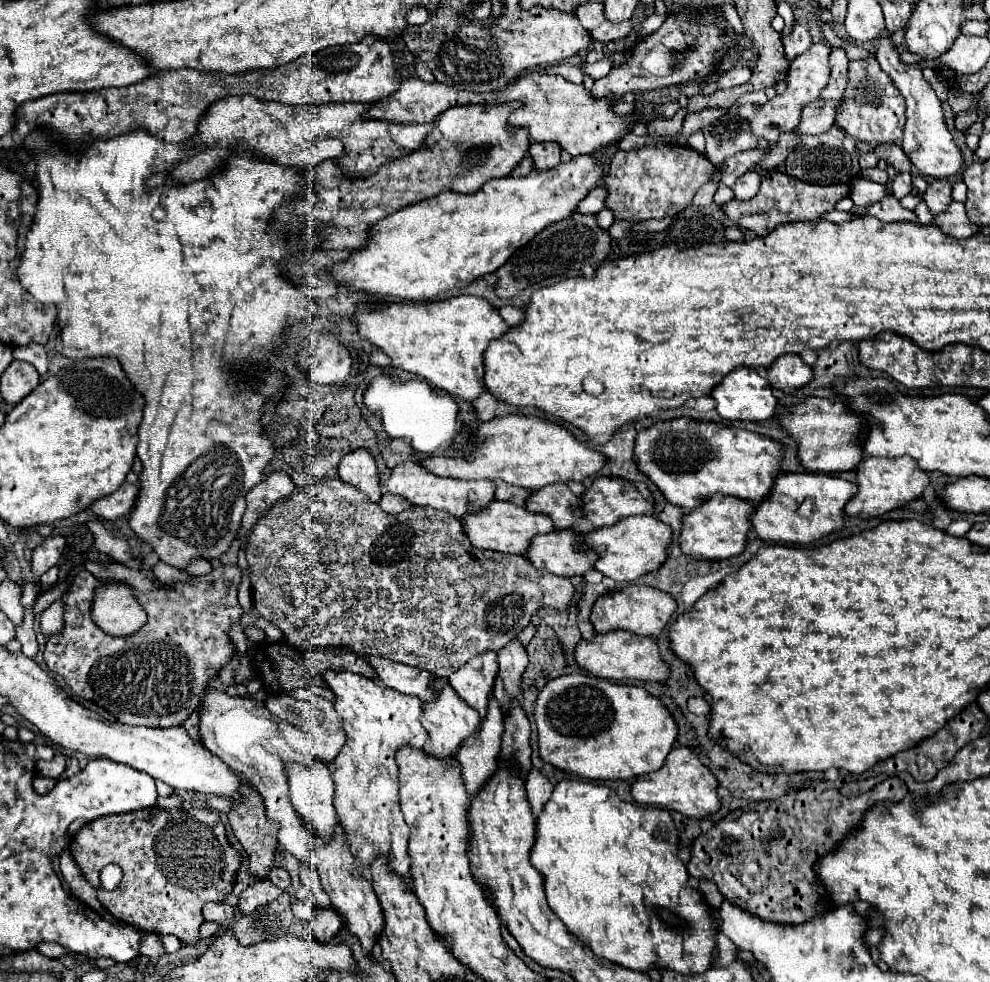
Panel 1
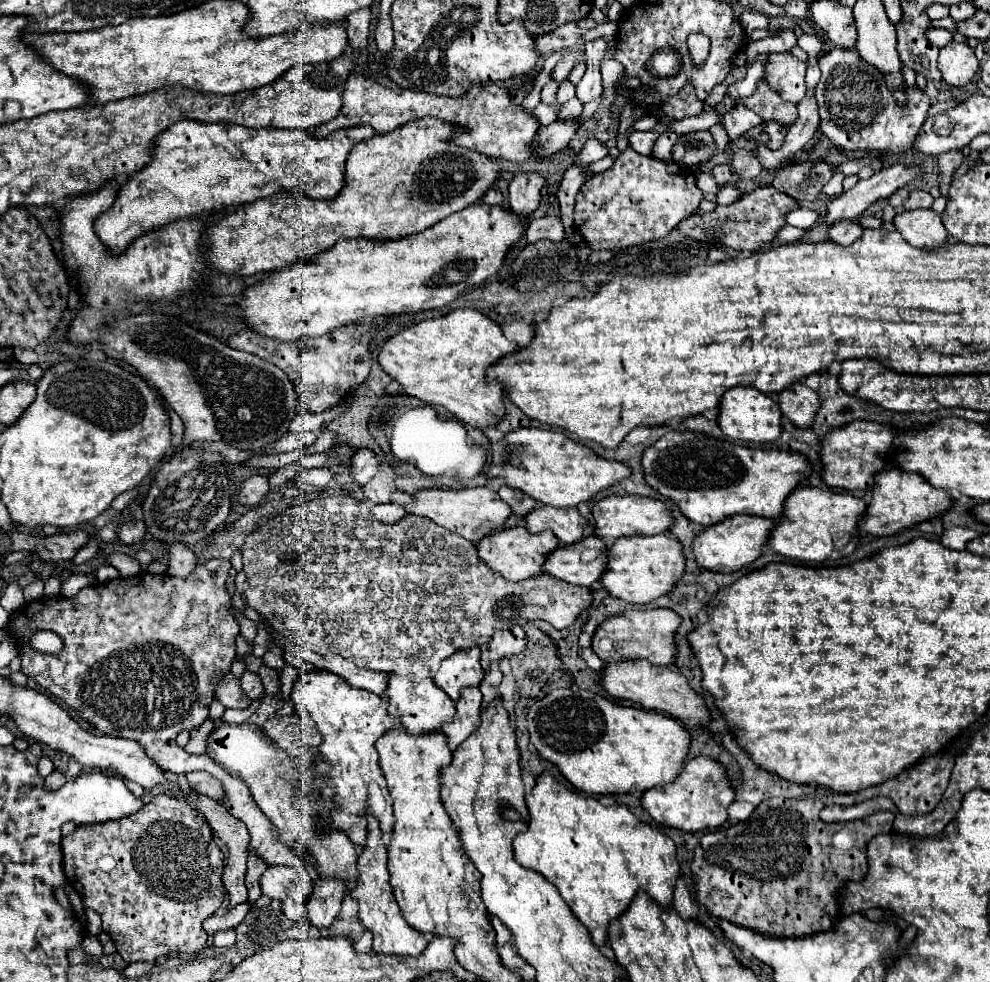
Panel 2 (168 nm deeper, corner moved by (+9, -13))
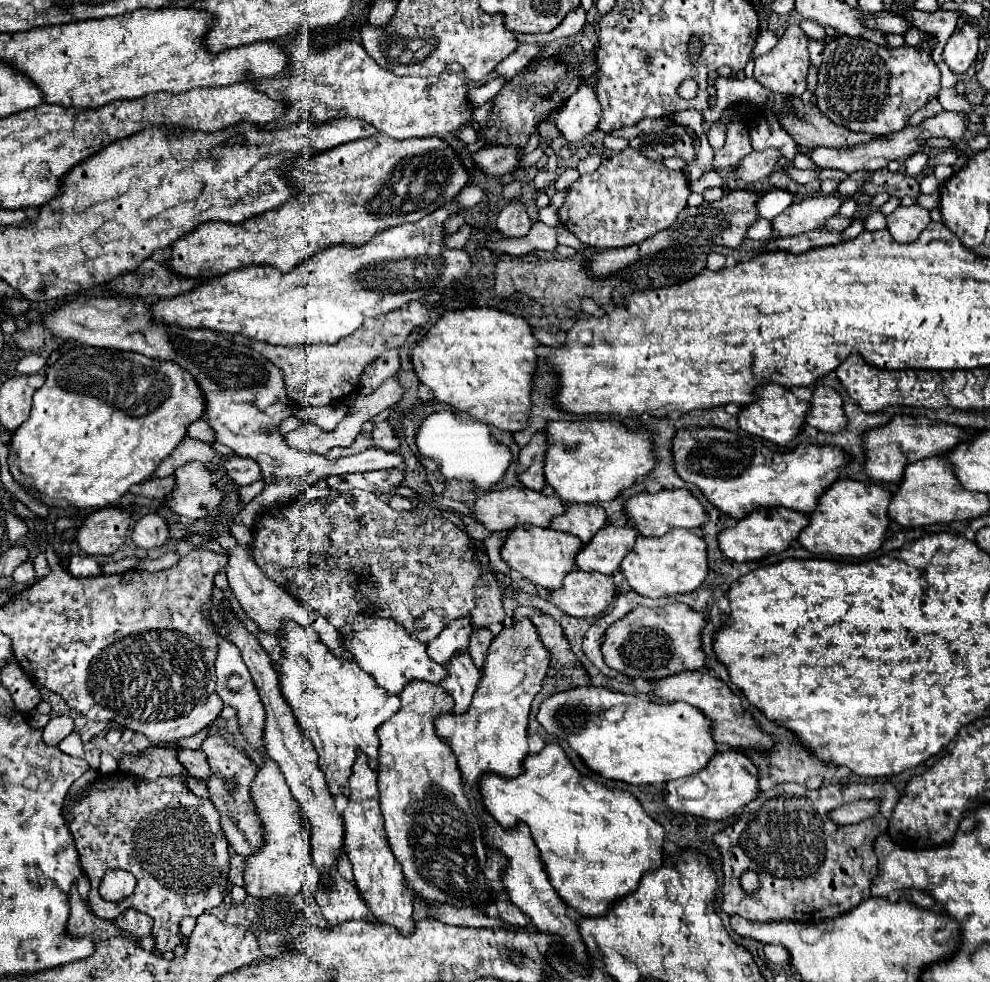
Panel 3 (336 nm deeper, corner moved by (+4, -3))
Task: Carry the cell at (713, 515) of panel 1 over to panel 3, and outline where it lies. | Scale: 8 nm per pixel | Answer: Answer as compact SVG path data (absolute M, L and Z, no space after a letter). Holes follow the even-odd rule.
M766 507L748 513L734 527L726 527L718 533L720 551L732 561L758 561L768 555L776 555L790 547L790 543L798 537L798 533L808 525L808 515L800 511L792 511L786 507Z

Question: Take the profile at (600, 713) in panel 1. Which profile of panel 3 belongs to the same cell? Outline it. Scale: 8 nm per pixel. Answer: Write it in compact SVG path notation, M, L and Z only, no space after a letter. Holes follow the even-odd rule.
M574 687L550 695L542 701L536 719L546 733L556 737L558 741L566 741L570 749L584 761L584 765L588 765L588 769L606 779L616 779L632 785L666 783L672 779L688 777L692 773L698 773L698 769L702 769L702 765L706 765L708 759L716 753L716 743L710 735L710 721L696 707L688 703L654 703L644 697L610 691L606 687ZM612 705L624 705L624 715L616 723L604 717L606 709L610 709Z

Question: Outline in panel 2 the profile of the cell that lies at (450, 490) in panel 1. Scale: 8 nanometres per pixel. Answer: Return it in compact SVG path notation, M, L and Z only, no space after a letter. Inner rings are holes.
M475 487L475 489L461 489L461 491L441 491L441 489L419 491L413 495L413 503L405 505L405 511L427 517L437 525L449 529L451 533L457 533L463 539L469 539L473 543L479 543L483 537L499 531L505 519L513 513L511 507L489 487Z

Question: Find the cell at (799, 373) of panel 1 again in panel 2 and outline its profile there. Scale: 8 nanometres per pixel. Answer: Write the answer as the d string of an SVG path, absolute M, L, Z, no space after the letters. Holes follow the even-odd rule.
M797 383L797 387L789 391L781 391L779 407L787 419L791 419L799 429L811 429L815 415L821 407L819 395L809 389L805 383Z

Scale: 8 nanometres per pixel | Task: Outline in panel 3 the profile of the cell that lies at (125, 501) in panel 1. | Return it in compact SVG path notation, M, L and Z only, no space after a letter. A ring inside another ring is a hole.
M156 513L144 515L132 529L132 541L140 549L152 549L158 547L158 523L164 523L164 519L158 519Z

